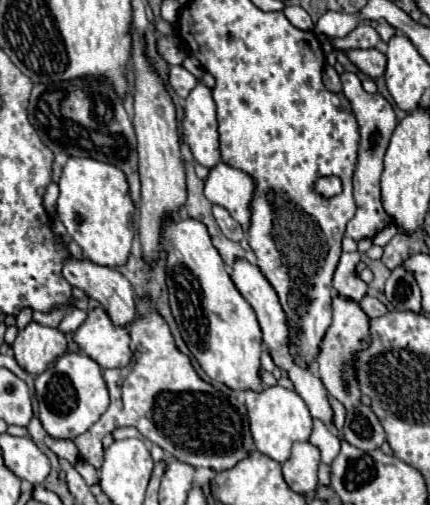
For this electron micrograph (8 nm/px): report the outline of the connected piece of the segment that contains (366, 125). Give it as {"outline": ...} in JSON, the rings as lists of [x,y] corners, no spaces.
{"outline":[[[344,72],[342,76],[342,84],[344,84],[344,96],[350,102],[350,108],[356,116],[358,122],[358,132],[360,132],[360,142],[358,142],[358,156],[356,156],[356,166],[354,166],[354,200],[356,200],[356,214],[354,218],[348,222],[346,234],[350,238],[354,238],[356,242],[362,238],[374,238],[376,232],[380,232],[384,226],[388,226],[392,220],[390,216],[386,216],[382,202],[380,202],[380,174],[382,174],[382,160],[390,142],[390,136],[398,124],[396,114],[392,104],[380,94],[368,94],[362,84],[360,78],[352,72]]]}

